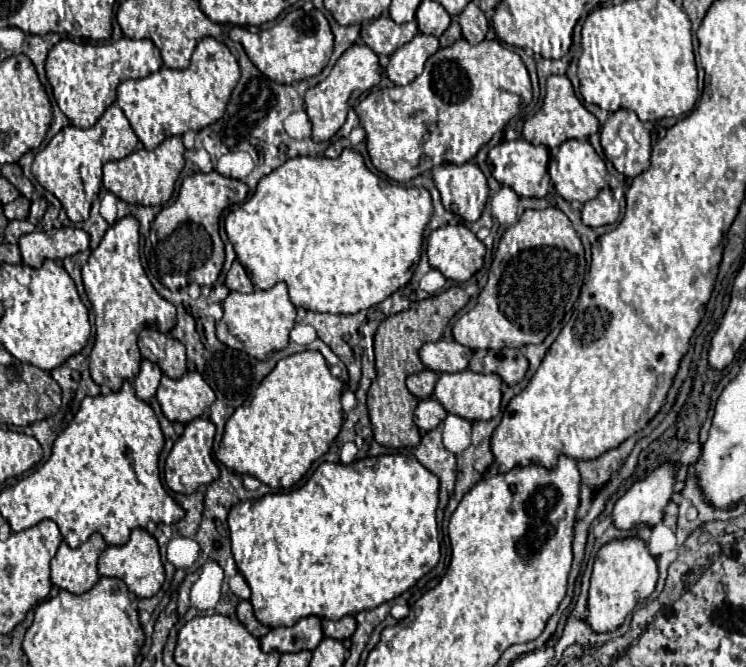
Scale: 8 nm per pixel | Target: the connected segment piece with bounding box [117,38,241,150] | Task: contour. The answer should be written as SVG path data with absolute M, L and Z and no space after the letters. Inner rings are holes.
M205 38L197 44L187 70L161 68L147 78L121 82L117 88L117 104L125 112L139 142L147 150L155 150L171 136L183 136L191 130L199 132L217 122L239 78L241 70L231 50L215 38Z

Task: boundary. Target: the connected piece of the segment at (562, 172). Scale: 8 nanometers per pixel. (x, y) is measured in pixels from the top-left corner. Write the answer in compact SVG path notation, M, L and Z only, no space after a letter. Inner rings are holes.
M567 140L561 144L559 152L555 154L555 164L557 170L549 170L551 174L551 182L555 186L555 190L559 192L559 196L567 202L587 202L593 196L599 194L599 190L603 188L605 176L607 176L607 168L605 162L597 156L597 152L593 150L593 146L589 142L579 142L579 140Z

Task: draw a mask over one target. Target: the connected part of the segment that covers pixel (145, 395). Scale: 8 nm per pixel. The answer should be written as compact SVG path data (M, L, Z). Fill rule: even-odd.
M143 360L141 362L141 372L133 382L137 398L143 400L143 402L151 400L155 396L155 392L157 392L161 376L163 376L163 372L161 372L161 368L157 368L157 364L153 364L149 360Z

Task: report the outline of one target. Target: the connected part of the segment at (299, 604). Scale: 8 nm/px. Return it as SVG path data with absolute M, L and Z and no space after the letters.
M385 454L377 458L363 458L355 460L353 464L329 464L323 462L313 476L297 490L285 492L285 494L267 494L263 498L235 504L229 512L229 534L231 534L231 546L233 546L233 558L237 564L237 570L243 574L251 588L251 604L255 610L255 616L261 624L269 628L279 626L293 626L297 620L305 616L319 616L329 620L339 620L343 616L353 616L363 610L377 608L383 602L389 602L409 590L419 578L423 578L435 564L439 562L439 534L437 534L437 522L435 522L435 510L437 510L437 492L439 492L439 478L431 474L425 466L421 466L415 458L403 456L403 454Z

